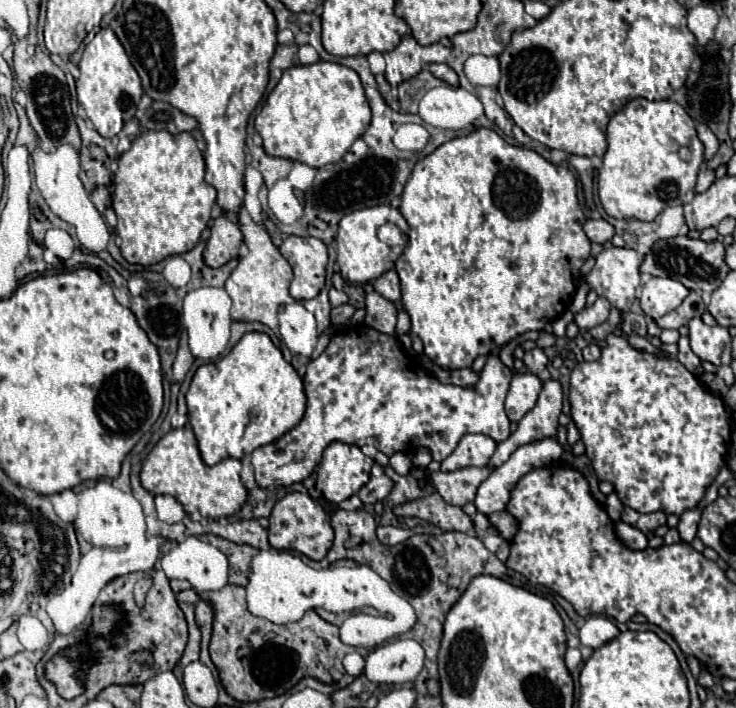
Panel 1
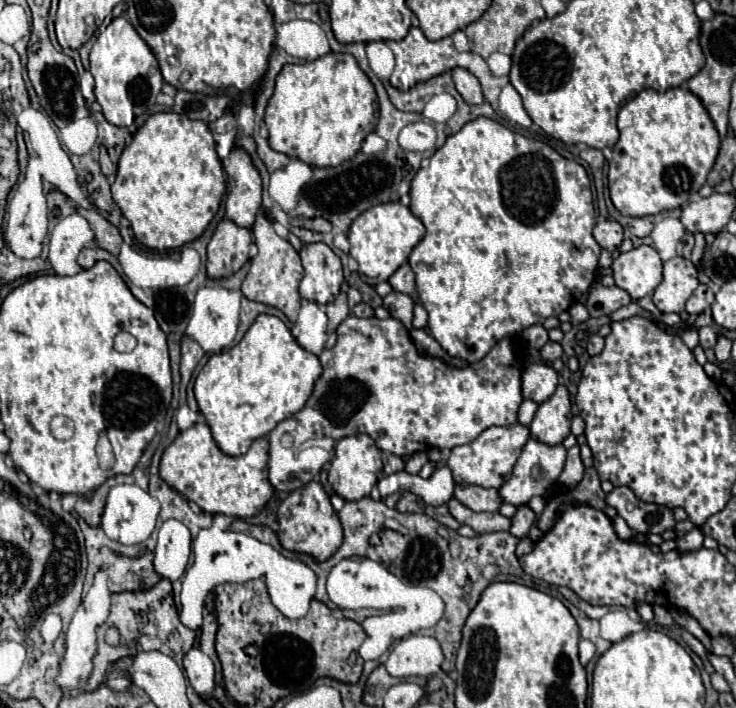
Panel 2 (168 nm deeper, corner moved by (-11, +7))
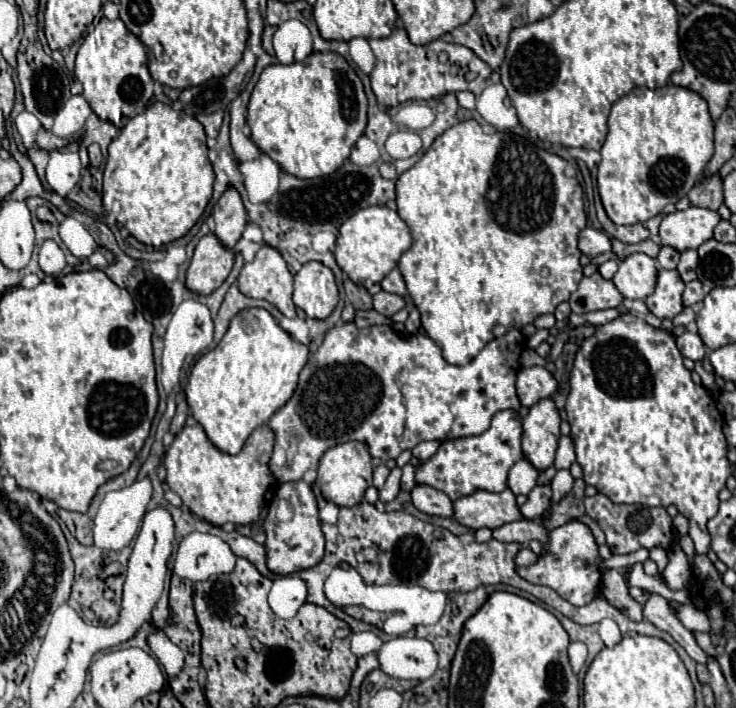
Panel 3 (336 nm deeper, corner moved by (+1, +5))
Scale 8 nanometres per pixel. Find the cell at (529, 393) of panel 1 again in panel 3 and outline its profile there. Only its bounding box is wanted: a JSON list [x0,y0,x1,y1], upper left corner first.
[516,367,558,407]

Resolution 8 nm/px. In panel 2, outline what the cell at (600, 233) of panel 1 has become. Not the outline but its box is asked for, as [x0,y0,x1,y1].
[594,219,622,251]

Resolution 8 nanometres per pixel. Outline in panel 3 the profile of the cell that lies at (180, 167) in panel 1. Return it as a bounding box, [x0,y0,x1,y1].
[102,103,214,249]

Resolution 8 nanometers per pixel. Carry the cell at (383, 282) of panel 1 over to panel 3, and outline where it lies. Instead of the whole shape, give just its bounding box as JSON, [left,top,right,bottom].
[382,267,406,295]

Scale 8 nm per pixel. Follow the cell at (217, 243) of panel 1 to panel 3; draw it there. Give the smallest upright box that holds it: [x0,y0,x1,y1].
[186,233,234,295]

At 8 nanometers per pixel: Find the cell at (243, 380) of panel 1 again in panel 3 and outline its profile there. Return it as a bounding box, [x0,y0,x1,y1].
[186,309,308,455]

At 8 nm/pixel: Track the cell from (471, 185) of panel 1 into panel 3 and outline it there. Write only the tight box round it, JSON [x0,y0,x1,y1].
[396,121,586,365]

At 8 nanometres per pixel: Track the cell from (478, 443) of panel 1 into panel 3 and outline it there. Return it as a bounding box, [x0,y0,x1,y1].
[416,409,522,501]

